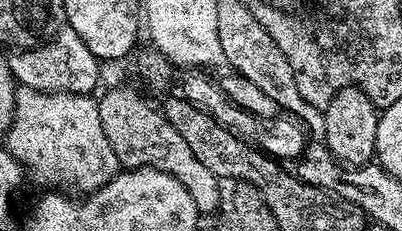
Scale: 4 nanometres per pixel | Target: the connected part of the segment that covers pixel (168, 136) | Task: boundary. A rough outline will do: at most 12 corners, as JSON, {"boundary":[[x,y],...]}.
{"boundary":[[133,89],[97,106],[122,166],[174,176],[202,214],[222,182]]}

